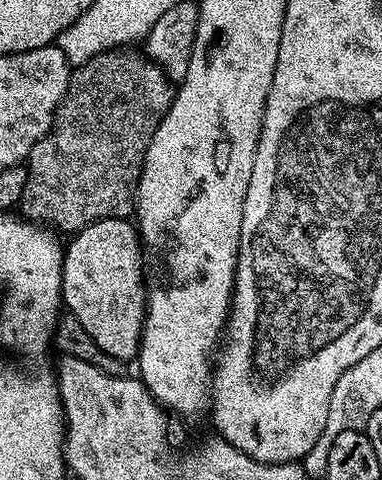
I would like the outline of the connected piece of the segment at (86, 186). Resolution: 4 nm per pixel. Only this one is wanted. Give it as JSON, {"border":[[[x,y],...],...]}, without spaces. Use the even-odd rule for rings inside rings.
{"border":[[[137,49],[104,51],[70,74],[69,88],[57,106],[49,132],[35,141],[27,160],[27,189],[23,189],[19,204],[24,218],[58,232],[76,233],[95,221],[129,219],[134,214],[141,166],[155,129],[173,104],[175,87],[158,63],[133,50]]]}

